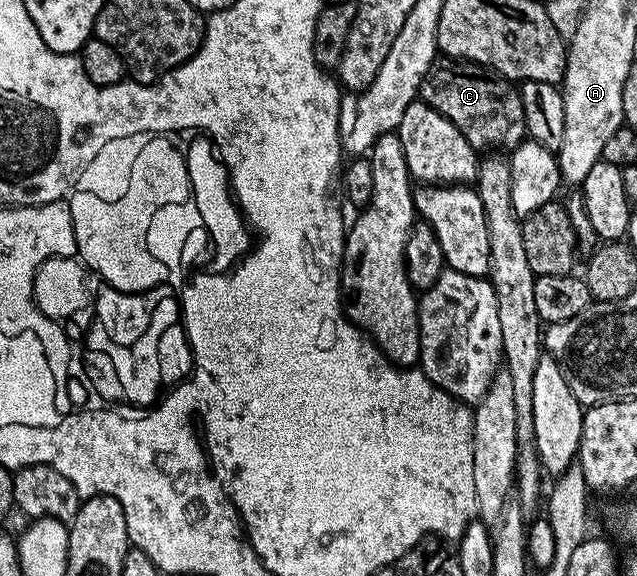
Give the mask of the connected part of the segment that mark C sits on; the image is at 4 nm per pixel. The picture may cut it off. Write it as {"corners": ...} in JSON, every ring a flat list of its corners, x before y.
{"corners":[[449,57,435,58,422,83,420,99,448,117,448,121,464,133,464,141,479,153,502,149,498,147,513,149,527,138,521,90,511,80,503,79,477,63,455,61]]}

